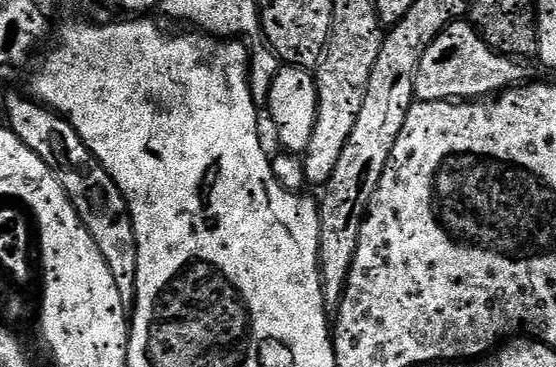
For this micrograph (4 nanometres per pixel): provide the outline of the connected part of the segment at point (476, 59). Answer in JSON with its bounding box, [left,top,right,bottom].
[414,19,527,101]

